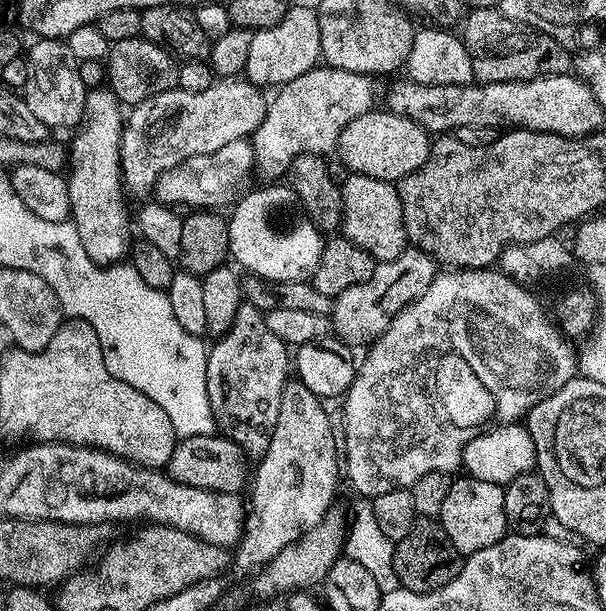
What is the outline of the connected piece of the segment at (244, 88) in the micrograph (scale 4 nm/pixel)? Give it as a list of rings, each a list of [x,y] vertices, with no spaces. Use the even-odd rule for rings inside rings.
[[[216,79],[206,91],[182,88],[162,91],[142,103],[131,106],[120,140],[122,185],[132,193],[151,194],[156,181],[170,167],[178,167],[194,155],[206,155],[226,147],[226,143],[251,138],[262,123],[266,97],[247,79]]]

